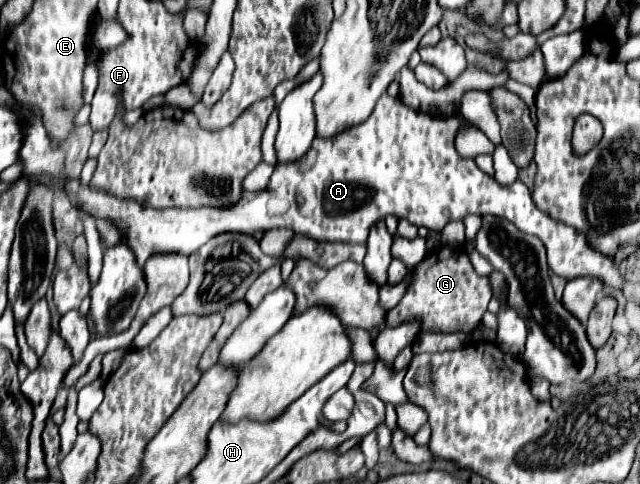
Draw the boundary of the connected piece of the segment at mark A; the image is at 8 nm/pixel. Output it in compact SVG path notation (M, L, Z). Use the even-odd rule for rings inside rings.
M384 93L364 123L330 139L316 137L304 157L276 165L268 187L258 193L244 191L238 205L228 209L150 209L132 199L118 199L102 189L82 185L80 179L70 179L64 173L64 151L50 145L42 121L22 107L16 107L16 111L26 117L28 127L20 151L24 173L62 179L64 191L76 207L94 219L108 219L114 223L120 231L120 239L132 245L140 269L144 269L146 259L152 255L192 255L220 233L252 233L254 229L268 231L286 227L318 241L366 243L370 227L386 215L408 219L412 225L430 231L442 231L446 223L462 221L466 215L494 215L512 221L522 233L540 237L548 253L548 267L556 275L564 279L590 275L614 289L624 287L624 279L614 261L594 251L584 233L538 211L526 185L516 181L510 187L502 187L494 177L482 173L474 159L466 159L456 151L456 133L466 123L460 113L420 113Z

